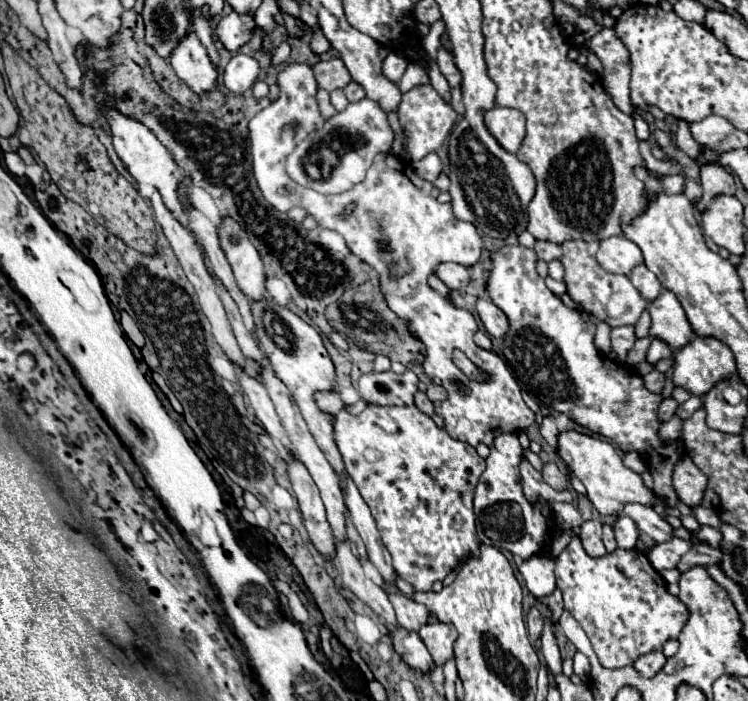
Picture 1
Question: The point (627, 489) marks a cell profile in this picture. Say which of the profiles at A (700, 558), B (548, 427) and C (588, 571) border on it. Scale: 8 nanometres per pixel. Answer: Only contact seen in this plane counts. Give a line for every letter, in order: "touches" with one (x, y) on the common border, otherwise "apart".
A: apart
B: touches (557, 440)
C: apart

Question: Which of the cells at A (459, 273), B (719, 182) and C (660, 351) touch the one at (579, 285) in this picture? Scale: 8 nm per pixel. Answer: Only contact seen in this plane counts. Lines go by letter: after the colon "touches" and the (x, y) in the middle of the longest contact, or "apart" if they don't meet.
A: apart
B: apart
C: apart

